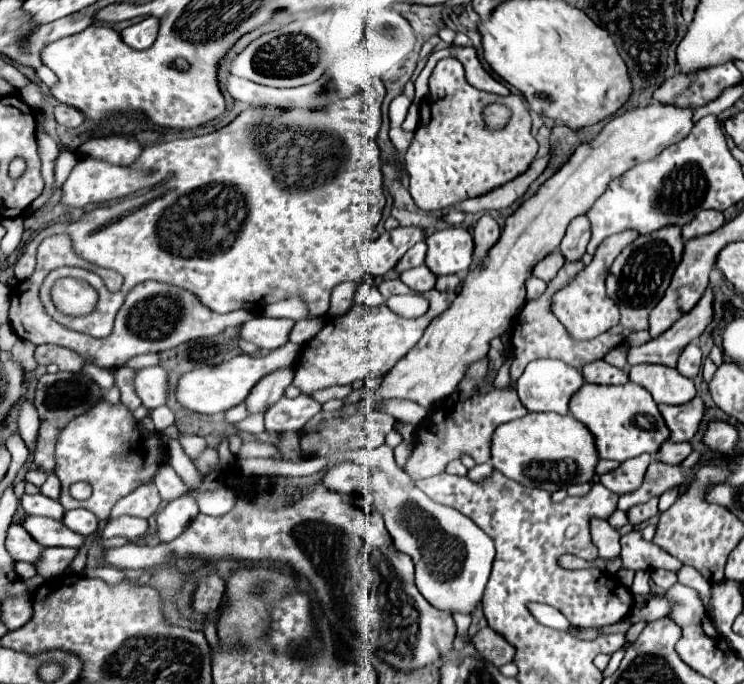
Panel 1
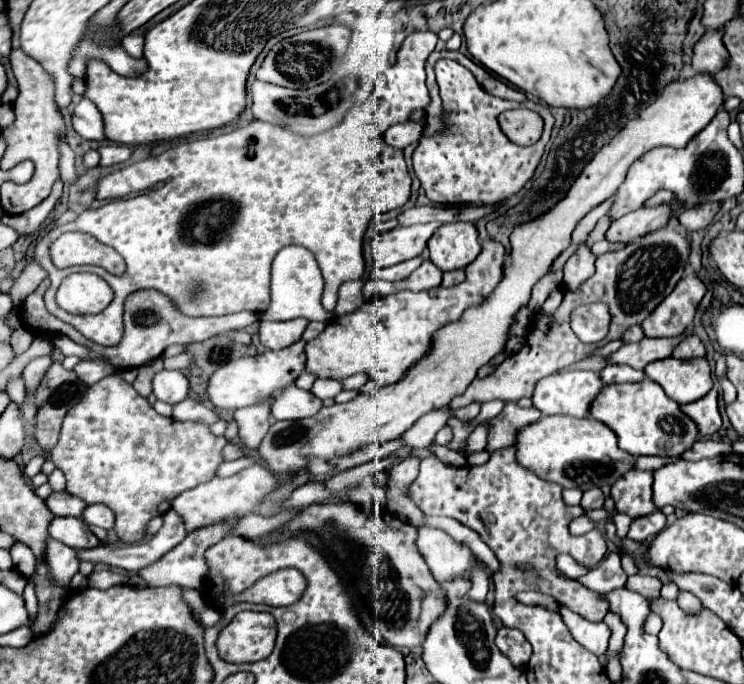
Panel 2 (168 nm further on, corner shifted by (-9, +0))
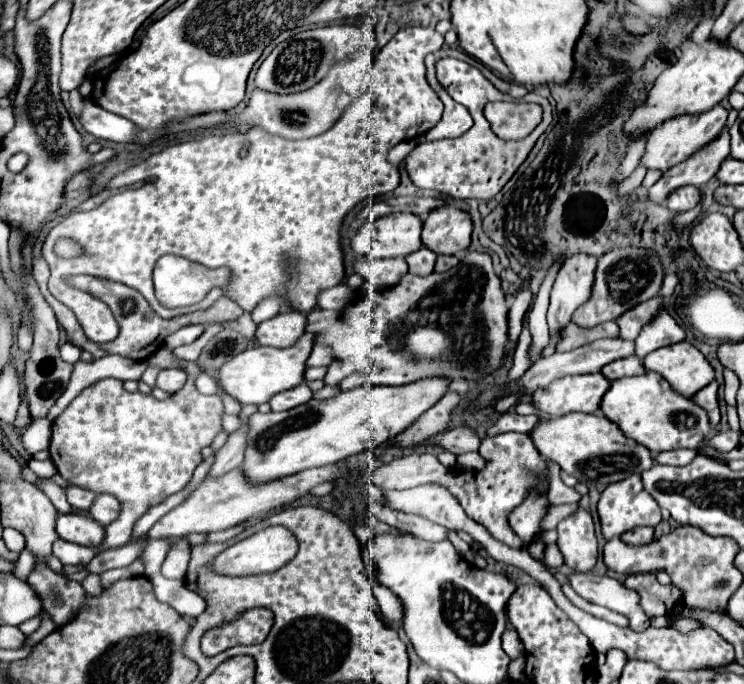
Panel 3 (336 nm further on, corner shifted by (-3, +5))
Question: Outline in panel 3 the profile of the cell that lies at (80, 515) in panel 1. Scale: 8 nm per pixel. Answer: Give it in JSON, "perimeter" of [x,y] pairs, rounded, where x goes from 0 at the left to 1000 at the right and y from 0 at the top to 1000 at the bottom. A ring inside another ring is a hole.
{"perimeter":[[[134,722],[129,725],[124,743],[121,743],[121,754],[126,760],[132,760],[137,769],[145,769],[148,763],[153,763],[161,751],[161,734],[148,725],[148,722]]]}

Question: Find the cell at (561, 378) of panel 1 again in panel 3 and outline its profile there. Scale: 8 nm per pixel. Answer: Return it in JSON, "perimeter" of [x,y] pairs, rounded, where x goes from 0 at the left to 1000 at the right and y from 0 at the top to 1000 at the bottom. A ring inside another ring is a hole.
{"perimeter":[[[809,544],[801,547],[780,547],[780,550],[758,550],[718,573],[718,596],[726,602],[737,602],[742,611],[766,602],[788,602],[798,605],[806,599],[809,579],[820,567],[820,556],[812,553]]]}

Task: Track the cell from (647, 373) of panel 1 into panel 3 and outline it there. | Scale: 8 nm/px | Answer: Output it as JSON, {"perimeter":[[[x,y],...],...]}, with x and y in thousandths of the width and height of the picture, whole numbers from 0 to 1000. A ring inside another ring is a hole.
{"perimeter":[[[922,497],[871,518],[866,535],[892,550],[903,567],[919,579],[933,579],[962,550],[946,518]]]}

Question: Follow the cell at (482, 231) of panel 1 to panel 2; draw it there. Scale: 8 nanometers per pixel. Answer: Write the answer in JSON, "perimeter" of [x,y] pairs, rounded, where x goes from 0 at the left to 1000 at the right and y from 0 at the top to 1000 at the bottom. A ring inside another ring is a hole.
{"perimeter":[[[656,349],[648,370],[626,390],[626,408],[613,420],[589,420],[575,425],[535,425],[522,434],[492,440],[470,461],[452,463],[438,481],[411,501],[411,542],[430,554],[460,557],[478,545],[495,545],[511,566],[540,554],[543,542],[559,531],[578,504],[578,493],[594,475],[618,466],[621,455],[642,446],[675,408],[677,358]]]}

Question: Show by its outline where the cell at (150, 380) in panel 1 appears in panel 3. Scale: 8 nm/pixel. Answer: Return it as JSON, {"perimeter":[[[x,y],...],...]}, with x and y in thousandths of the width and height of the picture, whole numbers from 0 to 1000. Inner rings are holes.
{"perimeter":[[[242,538],[215,541],[212,556],[210,556],[210,564],[218,567],[220,573],[226,573],[226,576],[239,573],[247,561],[250,561],[250,550],[247,550],[247,541],[242,541]]]}

